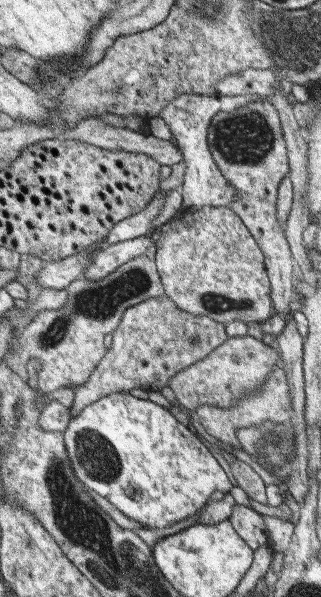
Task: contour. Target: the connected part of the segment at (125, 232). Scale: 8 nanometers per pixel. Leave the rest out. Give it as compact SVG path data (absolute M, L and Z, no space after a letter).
M158 193L153 203L146 209L143 209L141 213L119 221L105 237L106 243L108 243L108 245L114 245L122 241L146 236L152 231L152 222L160 215L162 209L164 209L164 199L166 199L166 193Z

